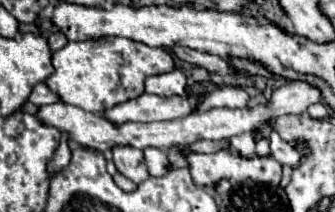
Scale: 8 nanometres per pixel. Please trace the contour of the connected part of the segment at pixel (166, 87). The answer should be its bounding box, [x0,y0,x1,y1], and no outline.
[146,68,186,96]

